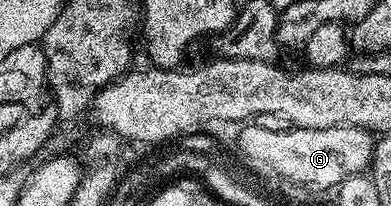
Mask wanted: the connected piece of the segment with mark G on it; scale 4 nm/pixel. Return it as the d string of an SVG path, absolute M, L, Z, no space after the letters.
M249 127L243 138L243 147L248 157L261 160L261 165L270 165L271 171L285 173L285 177L294 177L297 181L303 181L318 190L336 190L348 177L365 173L373 164L374 146L374 134L368 129L355 127L326 129L290 127L283 131L263 131Z

